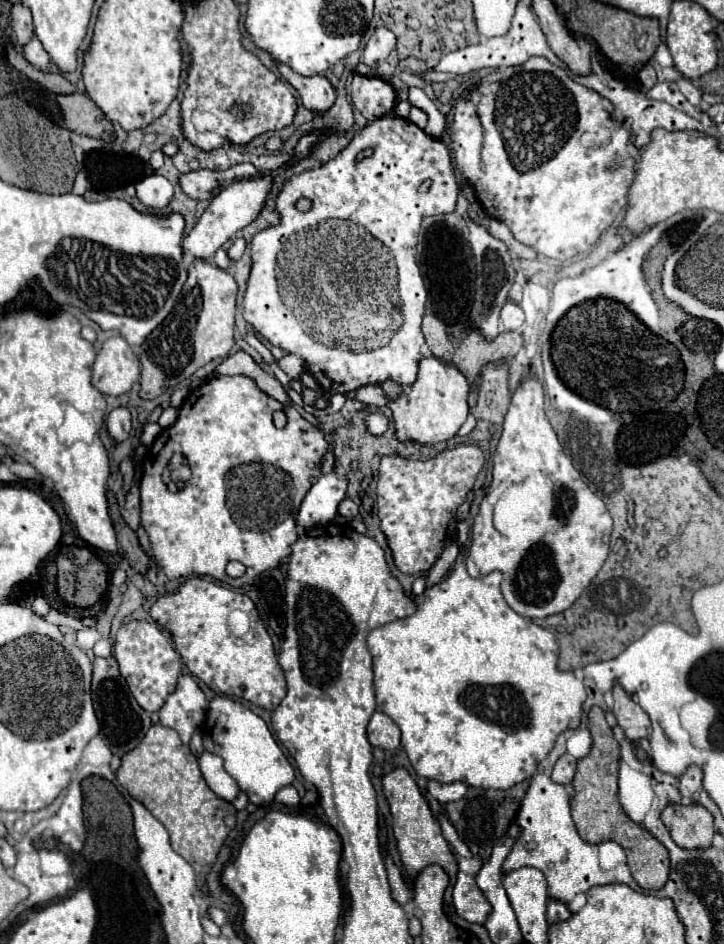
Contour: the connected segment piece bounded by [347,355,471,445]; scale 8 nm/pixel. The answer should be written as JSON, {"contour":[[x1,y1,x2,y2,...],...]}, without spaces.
{"contour":[[429,355,419,361,419,373,415,383,409,385,407,391,399,393,397,399,389,399,381,385,365,385,357,391,351,391,347,397,359,399,365,405,389,407,393,411,399,441,417,441,423,445,431,445,431,443,447,441,453,435,457,435,459,427,465,423,469,413,469,405,467,405,469,389,471,389,469,379,455,363]]}

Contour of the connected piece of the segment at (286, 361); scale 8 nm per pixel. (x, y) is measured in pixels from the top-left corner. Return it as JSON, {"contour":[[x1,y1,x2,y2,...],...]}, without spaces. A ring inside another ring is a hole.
{"contour":[[285,355,283,359,279,359,279,365,291,379,299,379,307,371,305,361,301,357,297,357,297,355]]}

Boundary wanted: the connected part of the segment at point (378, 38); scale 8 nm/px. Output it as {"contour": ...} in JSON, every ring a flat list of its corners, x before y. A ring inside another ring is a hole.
{"contour":[[387,27,375,29,375,33,369,37,369,41,365,45,363,63,373,67,377,61,385,59,393,51,393,47,395,47,395,33]]}

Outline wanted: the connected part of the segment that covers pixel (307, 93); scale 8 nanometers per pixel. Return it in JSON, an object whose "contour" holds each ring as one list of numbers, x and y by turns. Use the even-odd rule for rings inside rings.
{"contour":[[275,59,275,65,279,67,279,73,299,91,299,95,303,99,303,105,307,109,323,111,323,109,329,109,335,103,335,89,325,75,305,77,305,75,295,73,289,65,285,65,277,59]]}

